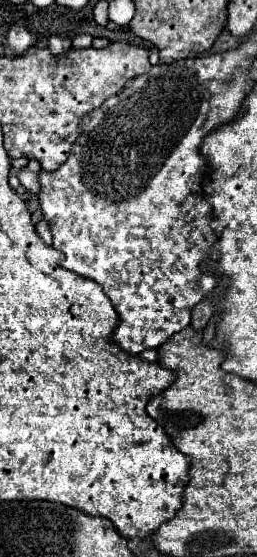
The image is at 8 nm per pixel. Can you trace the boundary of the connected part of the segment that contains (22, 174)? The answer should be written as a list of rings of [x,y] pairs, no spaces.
[[[24,167],[24,169],[18,171],[18,179],[20,179],[20,183],[22,183],[28,191],[32,191],[32,193],[40,193],[38,173],[30,173],[30,171]]]

